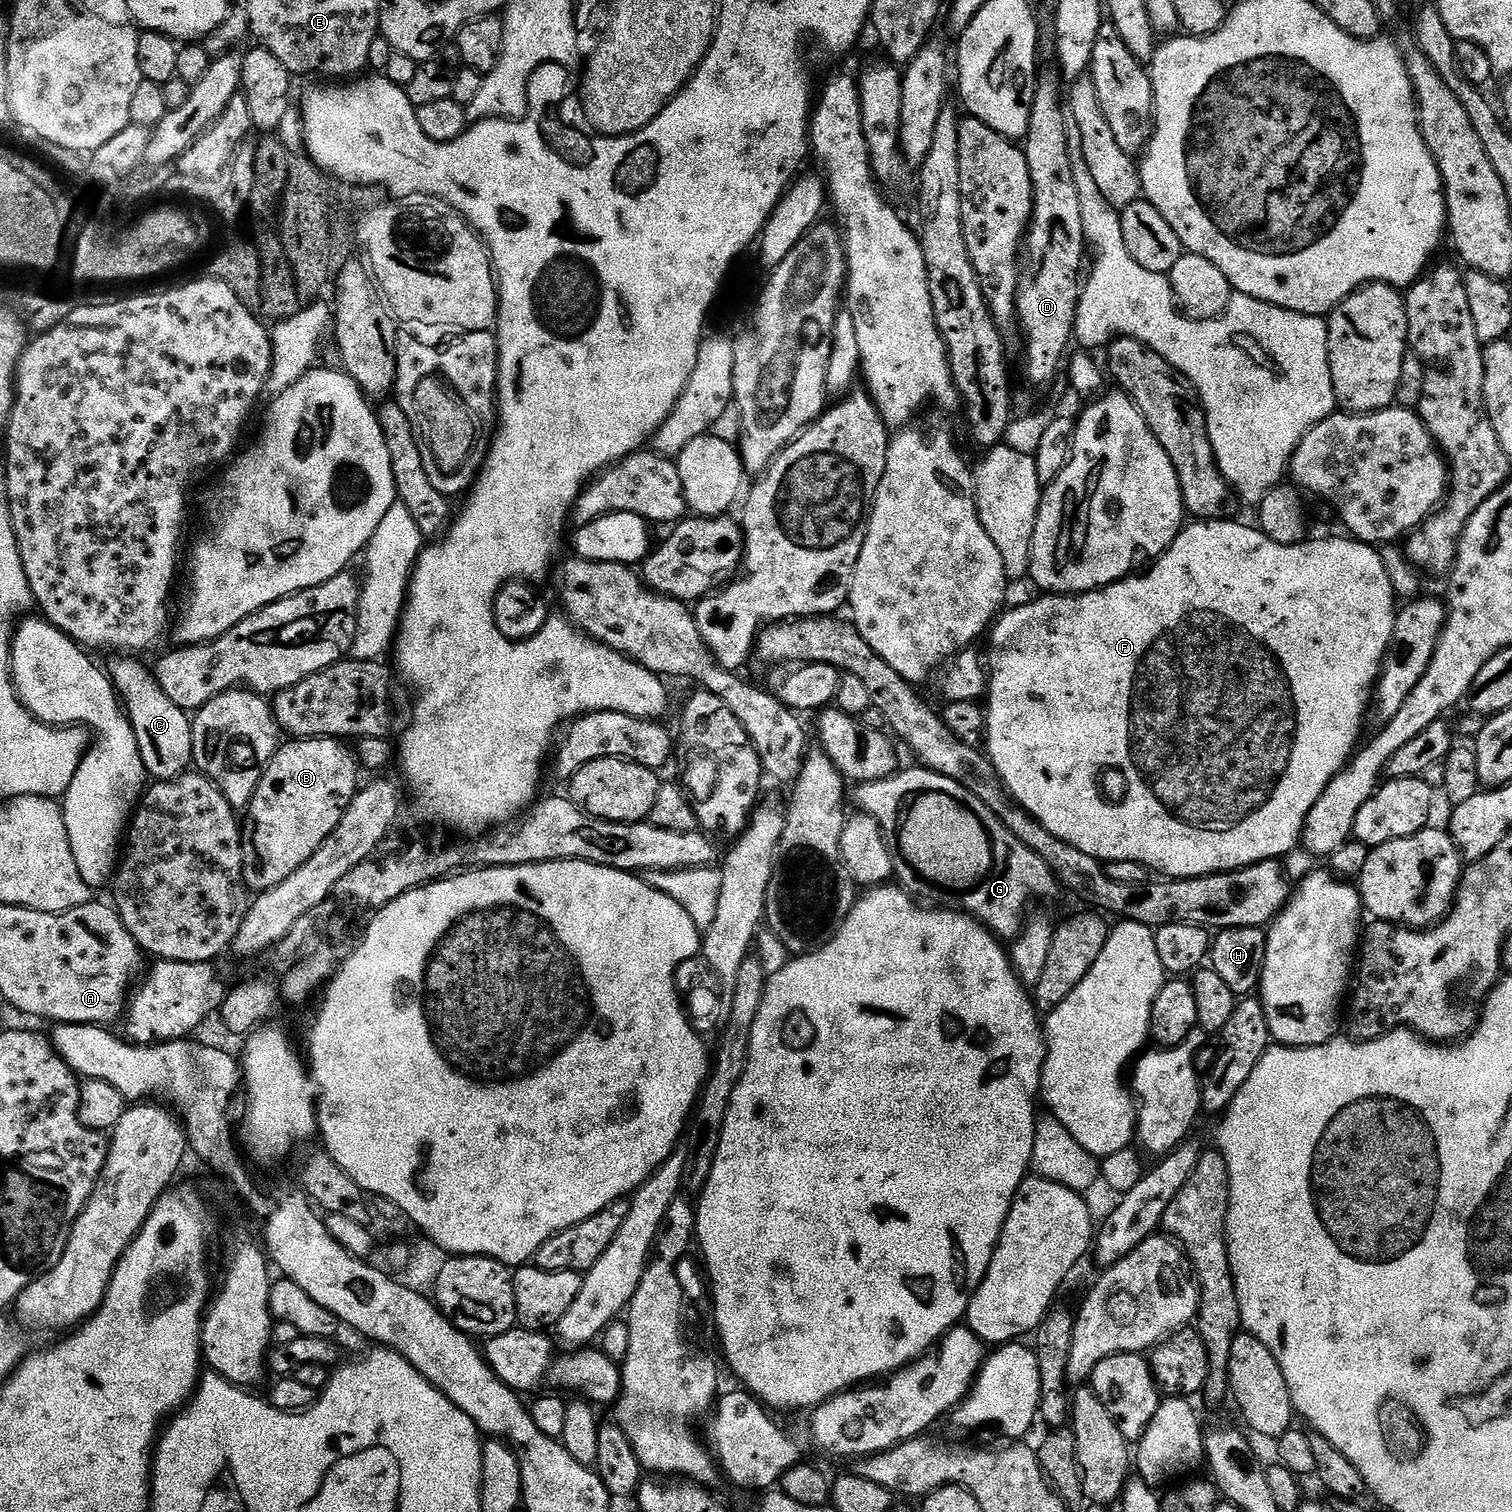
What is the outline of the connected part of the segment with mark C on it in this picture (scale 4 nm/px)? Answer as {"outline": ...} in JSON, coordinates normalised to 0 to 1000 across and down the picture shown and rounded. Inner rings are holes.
{"outline":[[[82,433],[79,435],[74,435],[72,439],[70,439],[71,449],[74,450],[75,455],[77,456],[77,460],[81,464],[81,468],[85,474],[85,477],[87,478],[89,483],[89,488],[91,488],[91,499],[94,500],[94,507],[96,511],[101,517],[114,516],[122,513],[128,507],[127,505],[127,477],[125,472],[121,468],[115,467],[115,464],[112,464],[112,462],[110,462],[108,457],[103,453],[103,449],[101,445],[95,439],[92,439],[92,436],[88,435],[87,433]]]}

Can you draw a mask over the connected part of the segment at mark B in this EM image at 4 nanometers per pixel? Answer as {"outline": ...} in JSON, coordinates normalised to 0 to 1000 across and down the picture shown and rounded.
{"outline":[[[215,488],[214,489],[197,489],[194,489],[190,493],[183,494],[182,499],[180,500],[179,504],[175,508],[173,515],[171,517],[171,520],[167,526],[167,530],[165,530],[163,535],[163,539],[160,542],[160,555],[161,557],[161,584],[164,585],[167,591],[171,591],[176,590],[189,583],[189,581],[192,581],[192,578],[194,578],[194,575],[197,575],[197,573],[200,573],[208,565],[208,562],[210,562],[210,560],[213,560],[213,557],[218,552],[221,552],[221,549],[224,546],[224,544],[226,541],[228,536],[231,533],[231,530],[235,526],[237,523],[237,518],[235,519],[235,511],[237,511],[237,506],[235,499],[232,497],[230,497],[227,495],[226,490],[222,488]]]}

